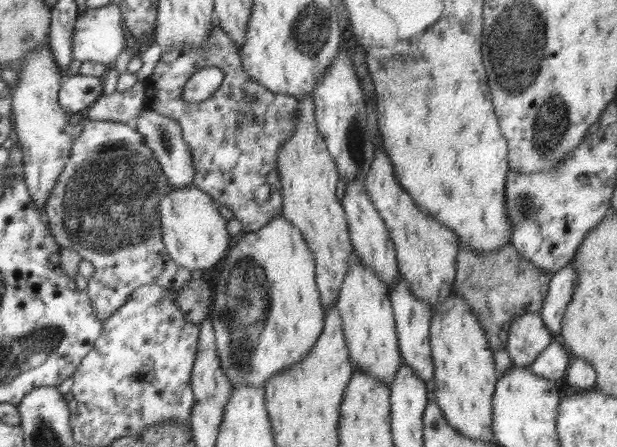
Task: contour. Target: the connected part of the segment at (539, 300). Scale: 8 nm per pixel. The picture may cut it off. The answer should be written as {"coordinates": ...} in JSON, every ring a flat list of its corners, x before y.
{"coordinates":[[510,242,492,253,466,249,461,243,458,247,453,292,466,299,465,302,477,316,494,353,499,348,507,347,511,322,524,313,541,311,552,275,549,271,539,270,531,266,531,263,525,262]]}

